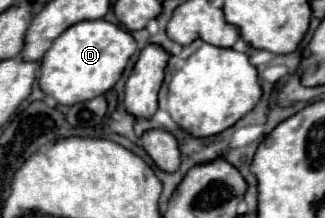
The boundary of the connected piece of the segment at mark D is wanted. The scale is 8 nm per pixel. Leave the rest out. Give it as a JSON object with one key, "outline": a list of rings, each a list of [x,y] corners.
{"outline":[[[105,19],[79,21],[61,33],[51,49],[41,61],[39,87],[45,95],[51,95],[61,105],[75,105],[79,101],[89,101],[113,89],[119,81],[129,57],[137,51],[137,41],[133,35],[119,25]]]}

